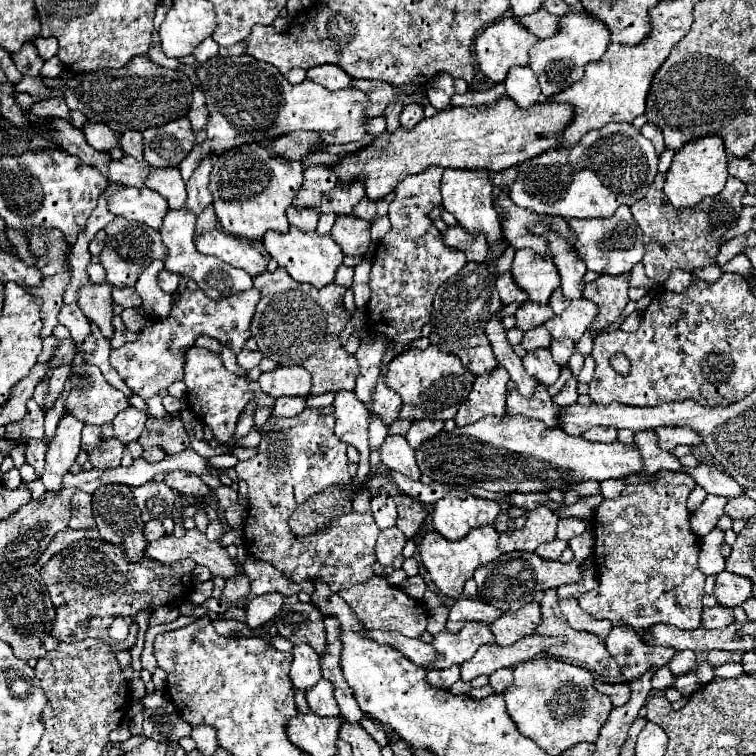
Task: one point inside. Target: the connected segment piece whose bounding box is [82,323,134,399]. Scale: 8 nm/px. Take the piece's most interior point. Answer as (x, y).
(96, 349)

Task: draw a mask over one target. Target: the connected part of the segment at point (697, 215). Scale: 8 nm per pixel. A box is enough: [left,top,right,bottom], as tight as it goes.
[630,173,746,283]

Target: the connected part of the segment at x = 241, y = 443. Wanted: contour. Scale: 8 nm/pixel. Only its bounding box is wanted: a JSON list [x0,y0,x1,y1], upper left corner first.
[236,431,264,447]

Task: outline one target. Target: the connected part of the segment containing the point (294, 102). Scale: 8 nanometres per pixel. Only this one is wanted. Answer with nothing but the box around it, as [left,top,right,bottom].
[178,55,370,181]

